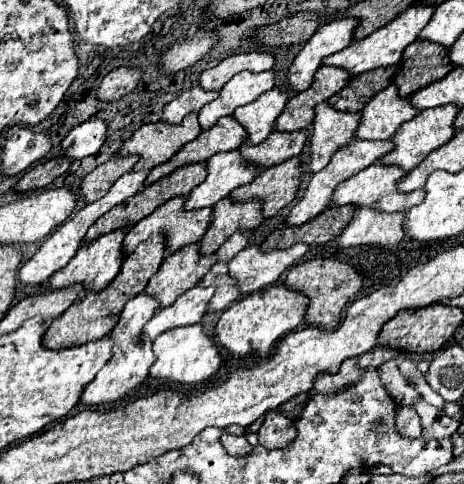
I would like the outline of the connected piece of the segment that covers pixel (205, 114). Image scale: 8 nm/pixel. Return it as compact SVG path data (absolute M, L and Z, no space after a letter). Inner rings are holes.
M263 71L263 73L239 73L235 75L231 81L227 81L221 91L219 97L211 103L207 103L201 111L199 111L199 125L201 129L209 129L219 117L223 115L231 115L237 107L247 105L251 101L255 101L261 93L269 91L273 87L273 71Z

